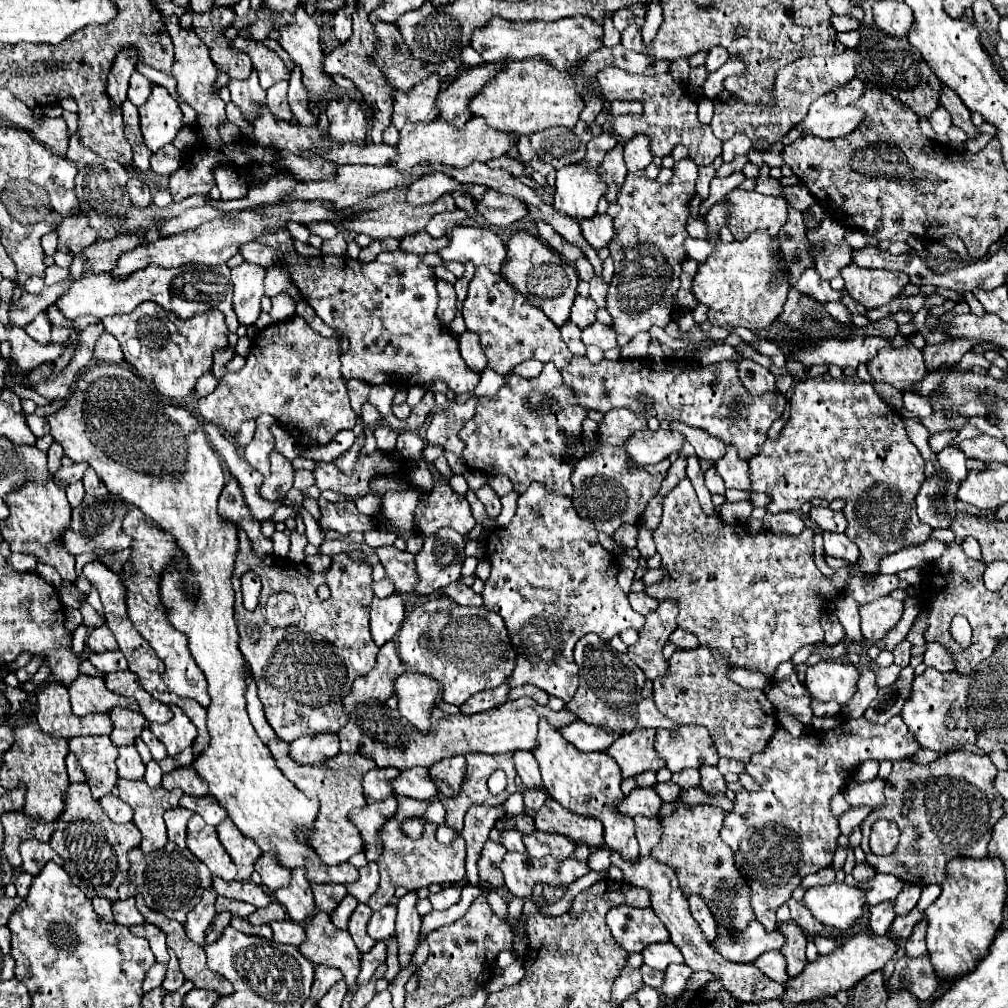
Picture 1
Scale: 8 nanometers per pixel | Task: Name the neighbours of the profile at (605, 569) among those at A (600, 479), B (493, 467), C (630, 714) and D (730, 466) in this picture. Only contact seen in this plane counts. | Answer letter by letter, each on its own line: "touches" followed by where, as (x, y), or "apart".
A: touches (582, 517)
B: touches (547, 488)
C: touches (576, 663)
D: apart

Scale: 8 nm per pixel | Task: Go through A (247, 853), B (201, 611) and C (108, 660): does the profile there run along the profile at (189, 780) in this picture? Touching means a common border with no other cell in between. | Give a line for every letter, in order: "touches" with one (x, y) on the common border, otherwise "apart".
A: apart
B: touches (202, 778)
C: apart

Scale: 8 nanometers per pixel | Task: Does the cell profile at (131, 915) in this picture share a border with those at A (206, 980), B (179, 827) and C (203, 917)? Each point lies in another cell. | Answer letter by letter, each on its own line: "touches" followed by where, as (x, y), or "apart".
A: touches (139, 910)
B: apart
C: apart

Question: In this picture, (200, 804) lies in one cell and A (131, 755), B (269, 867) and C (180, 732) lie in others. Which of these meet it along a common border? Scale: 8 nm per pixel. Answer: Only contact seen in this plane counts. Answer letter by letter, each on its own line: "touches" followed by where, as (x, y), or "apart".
A: apart
B: apart
C: apart

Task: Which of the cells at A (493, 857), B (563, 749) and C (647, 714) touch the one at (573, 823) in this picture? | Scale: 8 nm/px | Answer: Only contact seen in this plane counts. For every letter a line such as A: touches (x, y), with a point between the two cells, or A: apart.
A: apart
B: touches (583, 815)
C: apart

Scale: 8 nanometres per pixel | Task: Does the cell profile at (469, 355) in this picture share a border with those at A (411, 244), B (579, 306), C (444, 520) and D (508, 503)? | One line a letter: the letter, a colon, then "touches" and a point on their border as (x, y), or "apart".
A: apart
B: apart
C: apart
D: apart

